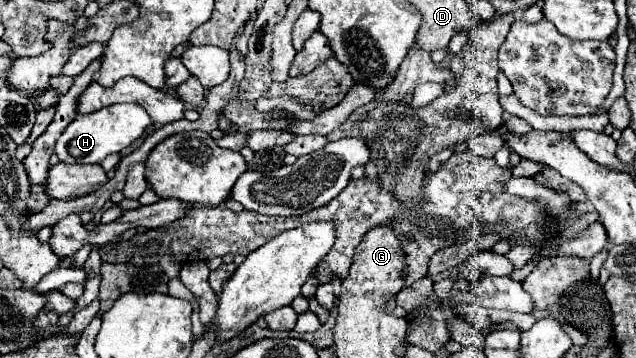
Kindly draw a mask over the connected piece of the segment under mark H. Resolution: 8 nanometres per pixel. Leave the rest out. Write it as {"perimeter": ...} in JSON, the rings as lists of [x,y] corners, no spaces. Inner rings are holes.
{"perimeter":[[[136,103],[108,105],[92,113],[80,113],[56,141],[54,153],[64,163],[100,163],[106,155],[120,153],[124,147],[136,141],[148,125],[152,124],[153,121],[146,115],[144,107]]]}

